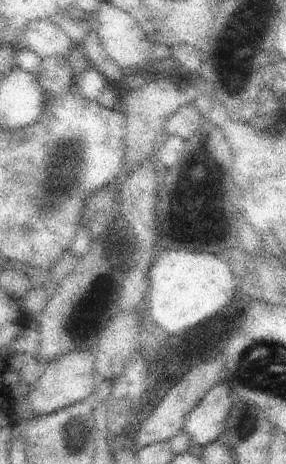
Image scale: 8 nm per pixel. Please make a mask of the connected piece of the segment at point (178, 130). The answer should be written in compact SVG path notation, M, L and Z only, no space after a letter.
M189 100L173 116L169 116L163 136L179 136L187 142L195 132L203 128L203 122L205 122L205 116L197 110L195 102Z

